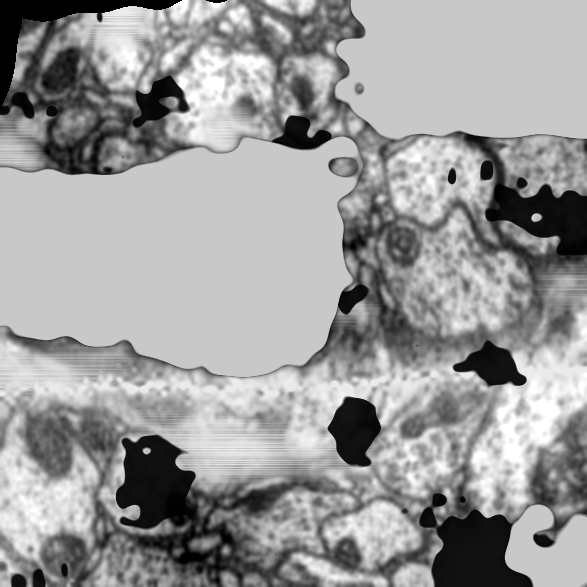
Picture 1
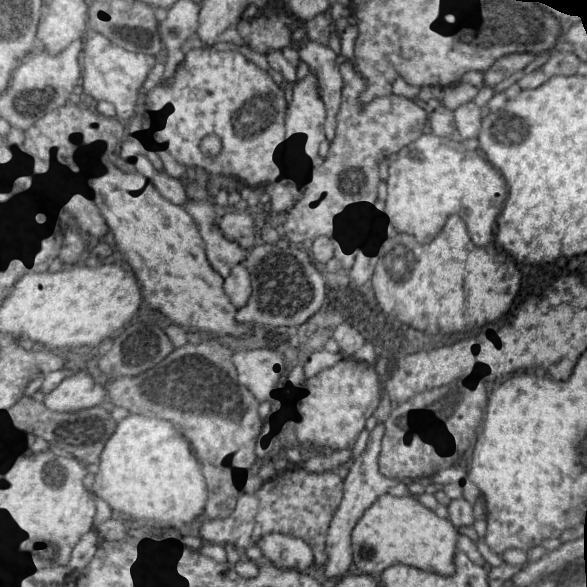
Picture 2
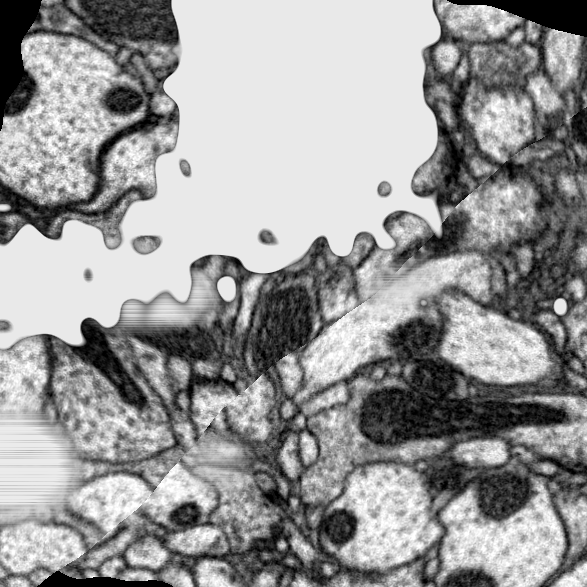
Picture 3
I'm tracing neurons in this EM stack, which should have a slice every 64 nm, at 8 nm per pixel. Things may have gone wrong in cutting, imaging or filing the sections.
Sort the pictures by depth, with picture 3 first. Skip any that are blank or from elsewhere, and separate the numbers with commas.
3, 1, 2

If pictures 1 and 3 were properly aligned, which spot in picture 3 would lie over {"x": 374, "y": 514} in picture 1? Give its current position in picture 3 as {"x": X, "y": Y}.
{"x": 137, "y": 493}

